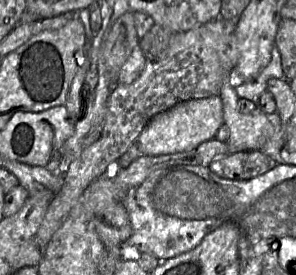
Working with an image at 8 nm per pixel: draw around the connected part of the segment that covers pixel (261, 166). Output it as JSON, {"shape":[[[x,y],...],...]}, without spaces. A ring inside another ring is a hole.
{"shape":[[[259,150],[240,151],[216,157],[209,169],[216,175],[230,180],[249,180],[276,167],[278,163]]]}

